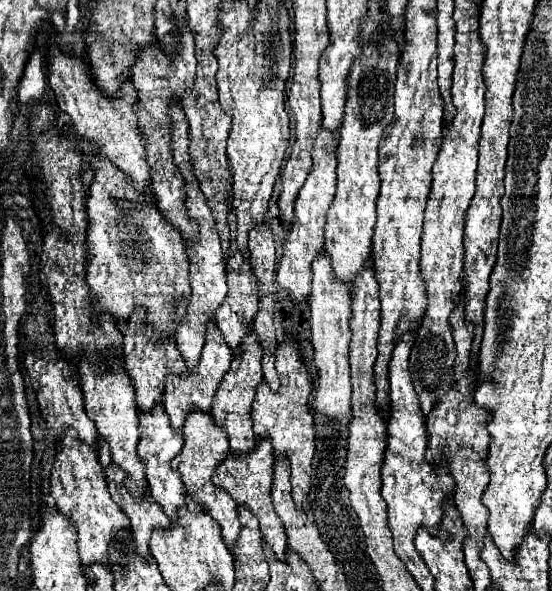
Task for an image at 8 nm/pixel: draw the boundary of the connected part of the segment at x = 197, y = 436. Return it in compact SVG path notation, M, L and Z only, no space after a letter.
M190 410L190 414L186 416L186 426L184 426L184 446L182 446L182 452L178 454L178 458L172 460L172 466L174 466L174 470L180 472L188 494L210 516L214 516L214 520L218 520L218 524L222 526L222 536L224 536L226 546L230 550L234 550L234 538L238 536L238 530L240 530L240 522L234 514L236 500L230 494L226 494L224 488L212 484L212 474L218 468L218 460L222 462L224 456L228 456L228 434L226 434L226 430L222 426L218 426L210 414Z

